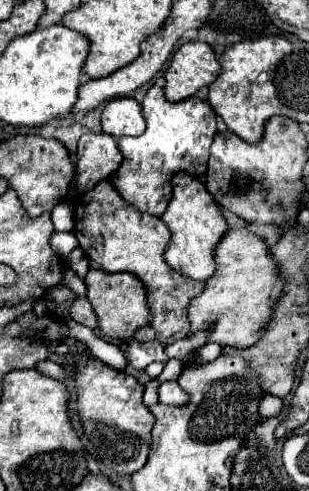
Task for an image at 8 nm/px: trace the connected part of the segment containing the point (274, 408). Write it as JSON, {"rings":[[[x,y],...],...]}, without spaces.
{"rings":[[[263,394],[263,398],[261,398],[261,406],[259,406],[257,414],[263,416],[263,418],[269,418],[269,416],[277,416],[277,414],[281,414],[281,398],[275,398],[275,396],[269,396],[269,394]]]}

